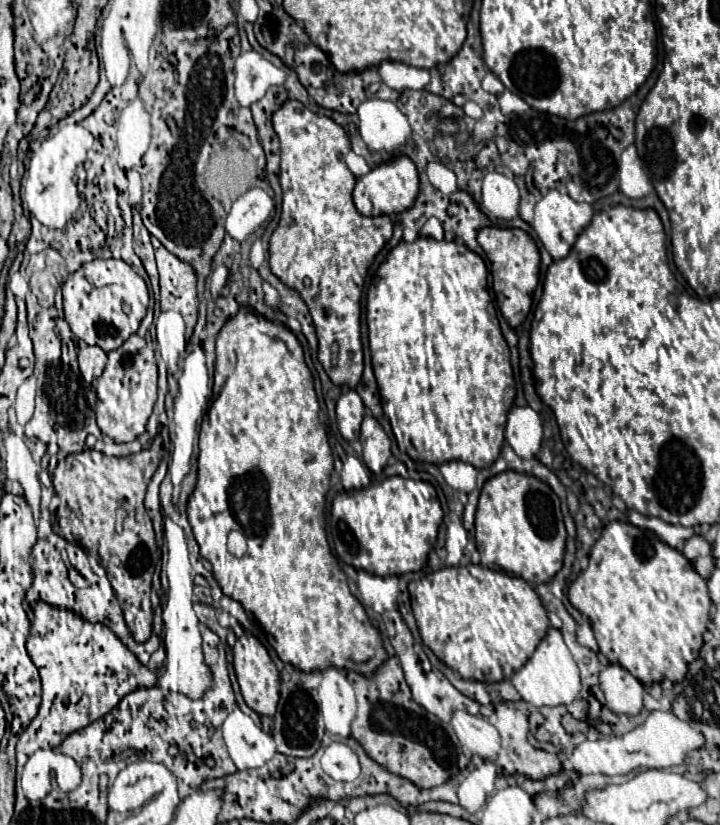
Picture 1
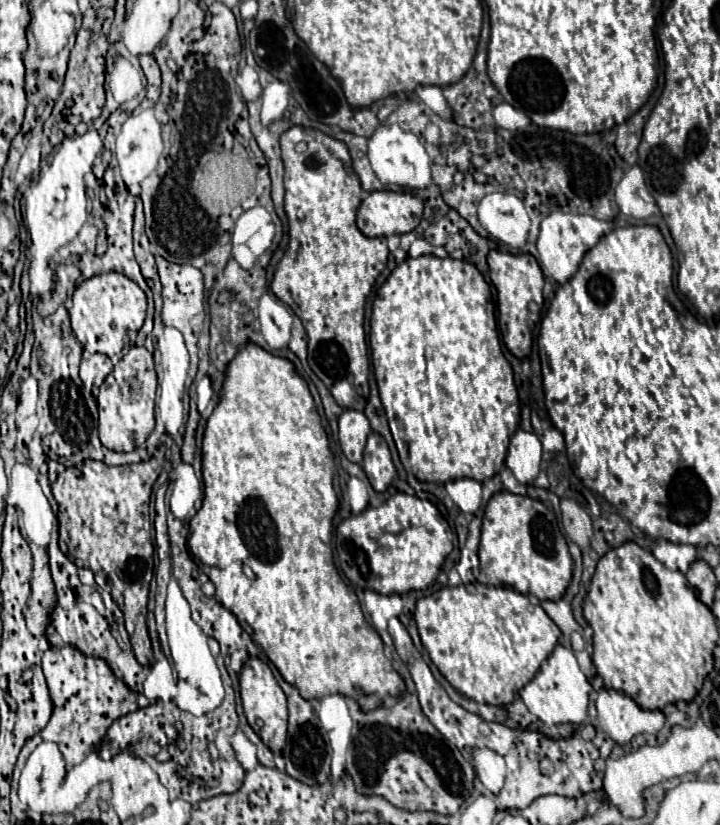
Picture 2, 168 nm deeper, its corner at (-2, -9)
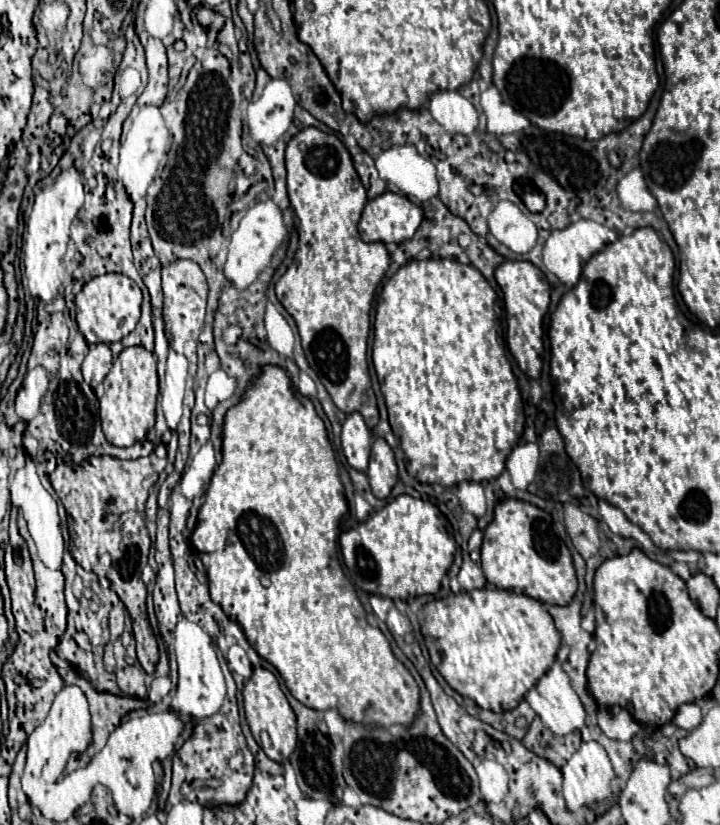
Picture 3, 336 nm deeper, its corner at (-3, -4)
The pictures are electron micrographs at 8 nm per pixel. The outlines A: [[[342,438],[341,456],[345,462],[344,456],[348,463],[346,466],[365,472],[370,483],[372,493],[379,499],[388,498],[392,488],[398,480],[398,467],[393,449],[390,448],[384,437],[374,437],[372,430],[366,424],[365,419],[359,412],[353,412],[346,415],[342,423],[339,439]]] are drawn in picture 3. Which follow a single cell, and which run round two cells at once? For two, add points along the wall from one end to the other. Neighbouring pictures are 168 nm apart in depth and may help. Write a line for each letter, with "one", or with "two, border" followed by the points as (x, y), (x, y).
A: two, border (374, 437), (370, 446), (368, 464), (365, 471)

